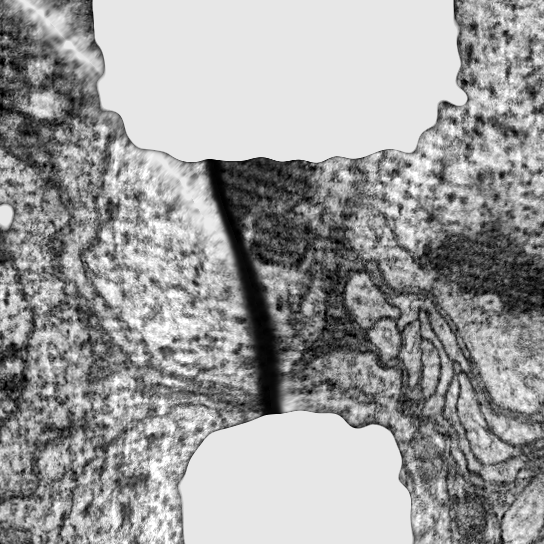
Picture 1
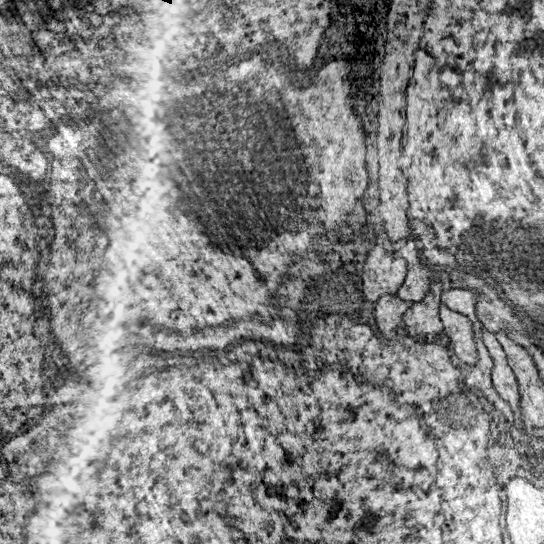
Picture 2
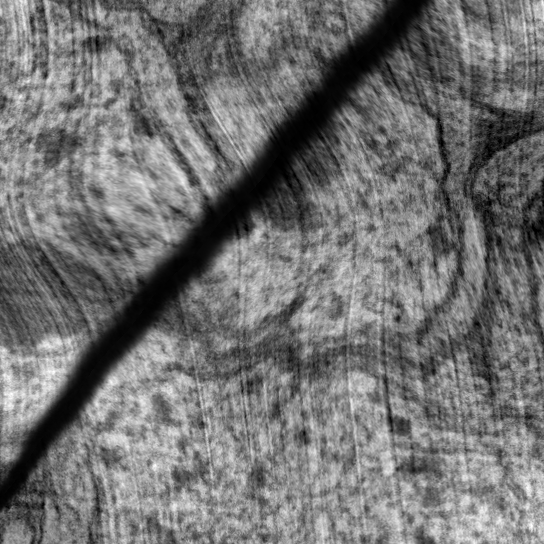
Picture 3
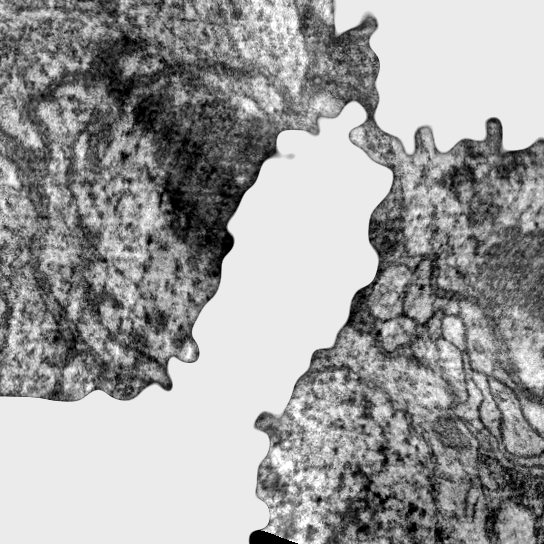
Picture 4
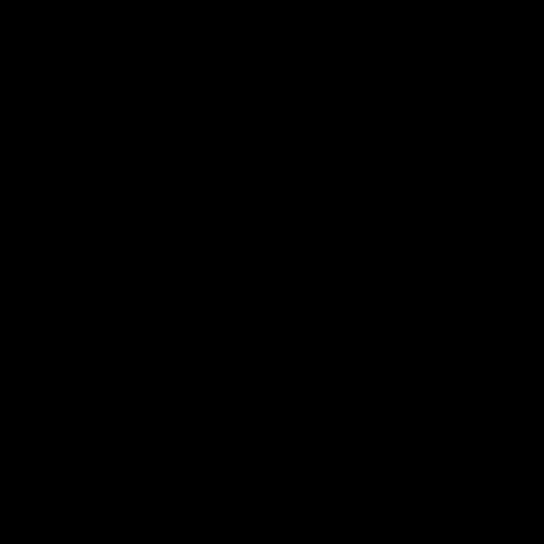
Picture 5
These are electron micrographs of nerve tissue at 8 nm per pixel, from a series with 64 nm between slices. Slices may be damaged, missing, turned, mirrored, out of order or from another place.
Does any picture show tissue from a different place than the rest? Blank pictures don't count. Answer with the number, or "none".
none

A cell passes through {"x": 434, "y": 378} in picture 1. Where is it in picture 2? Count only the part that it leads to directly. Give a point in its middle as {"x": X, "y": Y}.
{"x": 458, "y": 327}

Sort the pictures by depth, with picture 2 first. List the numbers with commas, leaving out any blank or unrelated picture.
2, 4, 3, 1

